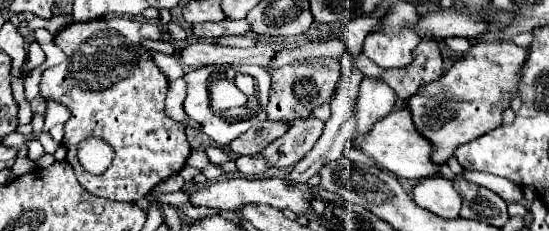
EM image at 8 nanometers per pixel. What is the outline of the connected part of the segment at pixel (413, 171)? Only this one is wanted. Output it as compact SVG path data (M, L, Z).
M409 110L391 112L389 116L381 118L367 136L357 136L355 138L355 146L361 148L365 154L373 156L375 162L383 170L393 172L397 178L421 180L421 178L429 178L429 176L437 174L437 168L431 162L431 154L433 154L435 146L423 134L417 132Z

